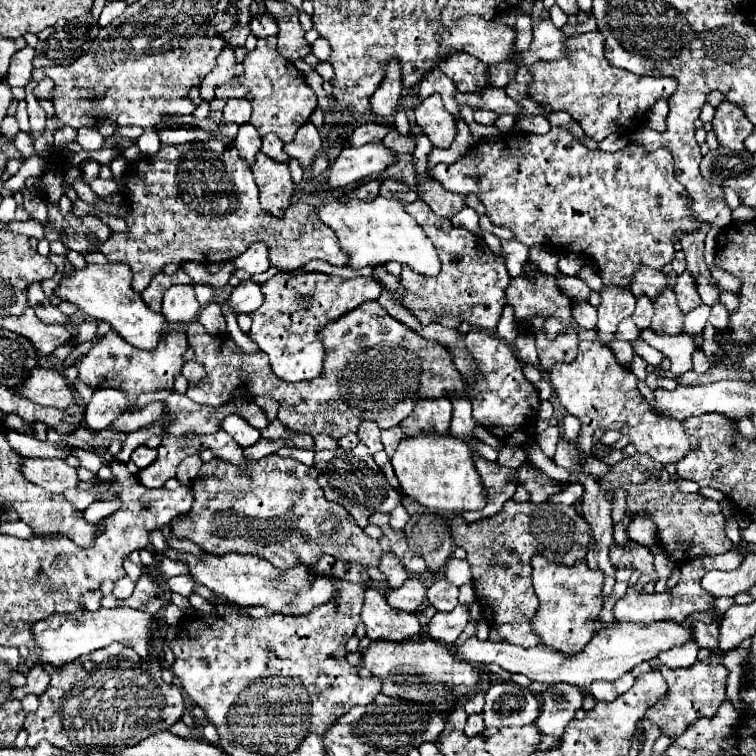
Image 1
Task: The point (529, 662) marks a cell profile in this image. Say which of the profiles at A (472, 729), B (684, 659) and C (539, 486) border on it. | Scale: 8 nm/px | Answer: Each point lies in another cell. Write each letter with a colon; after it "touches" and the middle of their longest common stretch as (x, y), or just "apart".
A: apart
B: touches (670, 647)
C: apart

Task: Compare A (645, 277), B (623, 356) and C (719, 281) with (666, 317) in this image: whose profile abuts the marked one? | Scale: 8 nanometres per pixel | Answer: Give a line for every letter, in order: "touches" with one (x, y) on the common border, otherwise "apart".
A: touches (660, 292)
B: apart
C: apart

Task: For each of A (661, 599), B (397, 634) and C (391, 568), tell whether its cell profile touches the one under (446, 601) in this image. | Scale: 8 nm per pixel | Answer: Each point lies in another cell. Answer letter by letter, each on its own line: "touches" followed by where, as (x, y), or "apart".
A: apart
B: apart
C: apart

